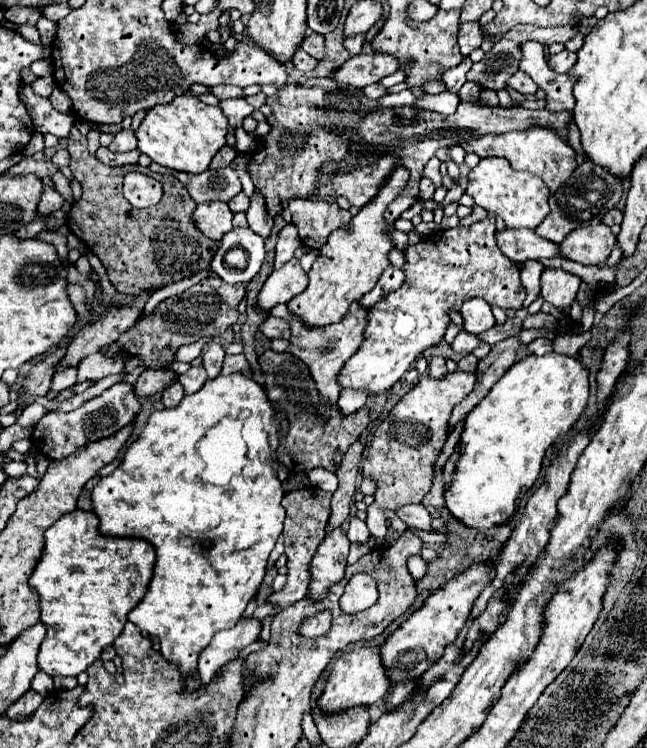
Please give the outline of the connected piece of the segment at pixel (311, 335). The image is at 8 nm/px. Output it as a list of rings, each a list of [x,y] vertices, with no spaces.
[[[352,303],[348,315],[342,321],[332,323],[332,325],[326,325],[326,327],[316,327],[316,329],[308,329],[300,321],[296,321],[296,317],[292,317],[292,313],[286,309],[286,305],[274,307],[272,309],[272,315],[274,317],[282,317],[284,321],[290,323],[292,339],[290,339],[288,353],[294,353],[300,361],[304,361],[308,365],[310,375],[316,381],[316,389],[322,393],[320,397],[326,397],[330,403],[336,403],[338,401],[338,395],[340,395],[340,385],[336,381],[336,375],[342,369],[344,361],[348,357],[352,357],[356,353],[356,349],[360,347],[362,333],[364,333],[364,327],[368,323],[366,321],[368,311],[364,307],[360,307],[358,303]]]

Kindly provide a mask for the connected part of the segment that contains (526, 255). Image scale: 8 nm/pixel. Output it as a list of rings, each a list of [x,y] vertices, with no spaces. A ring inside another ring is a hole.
[[[504,229],[496,231],[498,249],[514,263],[530,259],[546,259],[558,255],[558,245],[538,237],[532,229]]]

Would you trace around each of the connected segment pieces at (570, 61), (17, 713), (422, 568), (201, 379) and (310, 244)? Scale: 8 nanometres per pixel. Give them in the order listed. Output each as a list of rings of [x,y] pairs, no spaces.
[[[560,51],[560,53],[554,53],[554,55],[550,55],[548,57],[548,63],[566,63],[566,71],[570,69],[570,65],[574,65],[576,63],[576,53],[572,53],[572,51]]]
[[[30,689],[28,693],[24,693],[24,695],[8,709],[6,717],[12,719],[12,721],[18,721],[20,717],[30,717],[30,715],[40,707],[40,703],[42,703],[42,695],[38,695],[36,691]]]
[[[420,555],[408,557],[408,571],[414,575],[414,579],[422,579],[426,575],[426,561]]]
[[[190,367],[190,371],[186,371],[184,375],[178,377],[178,381],[182,383],[186,393],[196,393],[208,381],[208,375],[204,373],[202,367]]]
[[[290,199],[288,209],[292,213],[292,223],[298,229],[300,241],[308,249],[320,249],[332,231],[348,229],[352,221],[350,211],[344,211],[336,203],[326,201]]]

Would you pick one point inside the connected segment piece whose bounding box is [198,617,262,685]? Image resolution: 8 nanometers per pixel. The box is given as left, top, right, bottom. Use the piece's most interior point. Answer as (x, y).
(227, 645)

